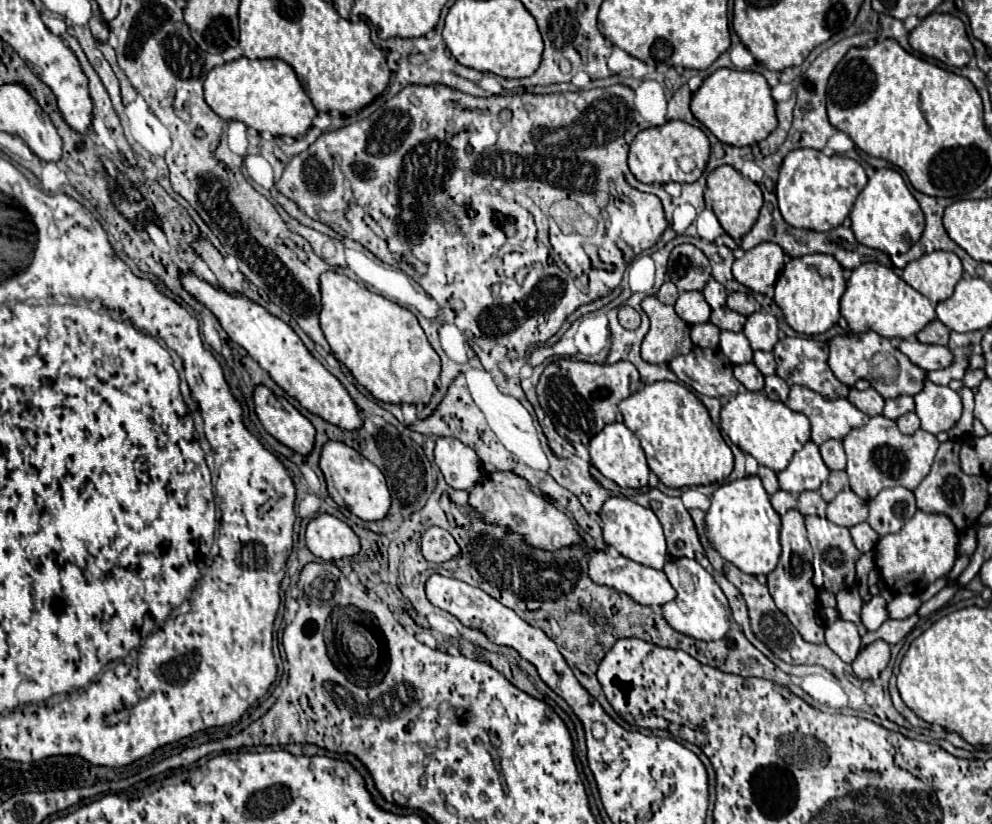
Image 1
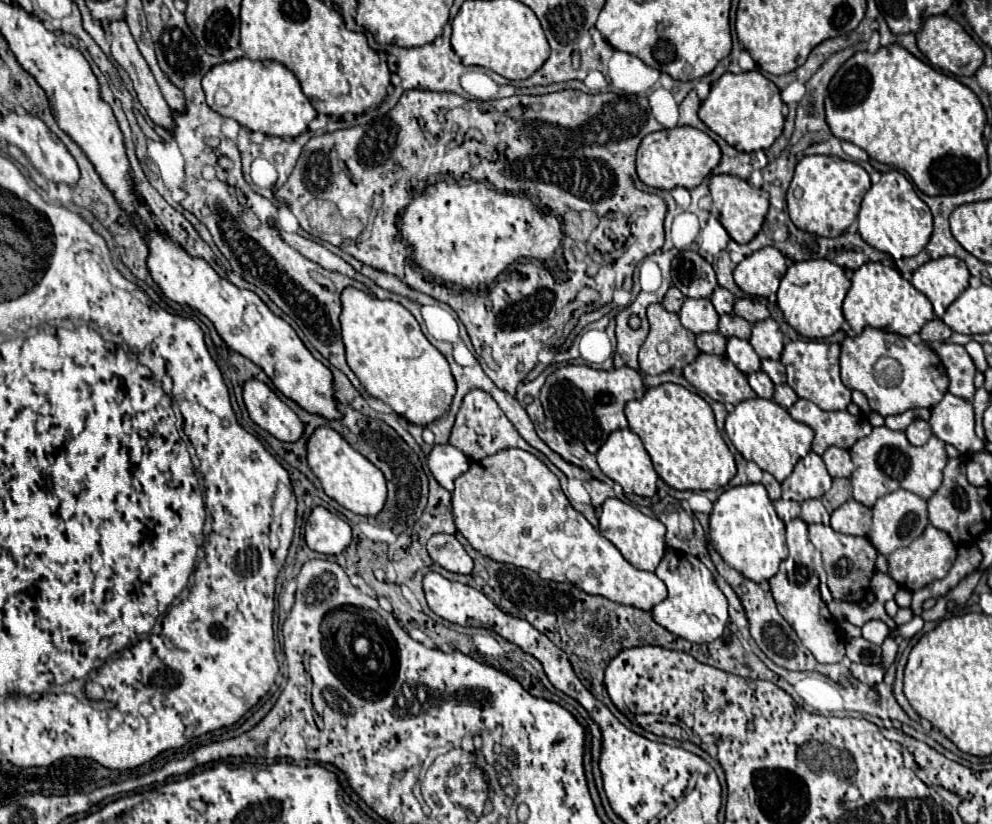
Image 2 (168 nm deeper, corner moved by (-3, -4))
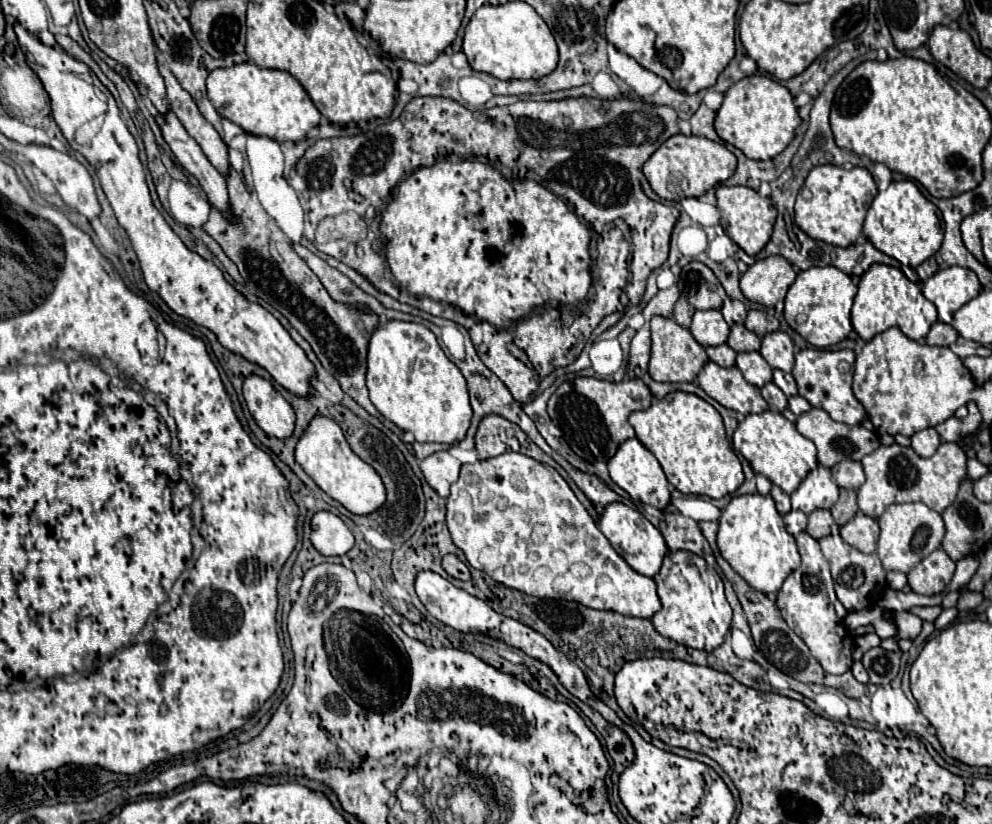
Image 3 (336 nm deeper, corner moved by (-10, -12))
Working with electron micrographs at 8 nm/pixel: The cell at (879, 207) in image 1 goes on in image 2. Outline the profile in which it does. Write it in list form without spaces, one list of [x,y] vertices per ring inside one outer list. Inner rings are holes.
[[[889,170],[869,188],[859,210],[859,234],[869,246],[891,254],[895,260],[917,256],[929,242],[933,232],[933,216],[927,204],[917,196],[913,184],[899,172]]]

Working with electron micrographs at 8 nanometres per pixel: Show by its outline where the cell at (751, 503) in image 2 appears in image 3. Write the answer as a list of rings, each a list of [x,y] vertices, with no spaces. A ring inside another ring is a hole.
[[[744,494],[730,500],[722,510],[718,528],[718,548],[722,558],[756,590],[770,594],[778,592],[784,578],[798,568],[800,554],[796,540],[786,532],[782,516],[778,514],[772,496]]]

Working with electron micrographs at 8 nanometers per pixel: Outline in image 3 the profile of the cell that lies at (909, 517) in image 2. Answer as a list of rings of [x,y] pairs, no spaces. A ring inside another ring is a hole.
[[[922,502],[890,504],[878,518],[878,524],[880,524],[880,540],[876,552],[886,570],[908,572],[910,568],[914,568],[914,564],[918,564],[918,560],[926,558],[930,552],[940,548],[944,536],[942,516]]]

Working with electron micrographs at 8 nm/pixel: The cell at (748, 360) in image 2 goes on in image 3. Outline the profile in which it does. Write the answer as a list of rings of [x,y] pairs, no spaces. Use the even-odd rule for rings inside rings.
[[[740,352],[736,358],[736,366],[744,374],[744,378],[758,388],[772,380],[772,368],[766,364],[760,352]]]

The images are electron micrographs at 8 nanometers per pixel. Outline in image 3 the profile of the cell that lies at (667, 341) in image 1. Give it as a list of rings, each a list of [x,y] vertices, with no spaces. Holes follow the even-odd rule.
[[[654,316],[650,320],[650,328],[652,328],[652,354],[650,354],[648,374],[656,382],[694,382],[698,372],[708,362],[704,346],[694,340],[688,328],[676,324],[672,318]]]

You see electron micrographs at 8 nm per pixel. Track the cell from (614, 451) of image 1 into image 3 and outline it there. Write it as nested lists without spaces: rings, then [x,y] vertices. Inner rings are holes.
[[[636,438],[626,440],[618,448],[618,452],[608,462],[608,472],[610,472],[610,478],[622,490],[626,490],[634,502],[644,502],[644,504],[650,504],[650,506],[654,506],[658,510],[662,510],[662,508],[666,508],[670,504],[670,484],[668,484],[668,480],[666,480],[660,464],[658,464],[658,460]]]

